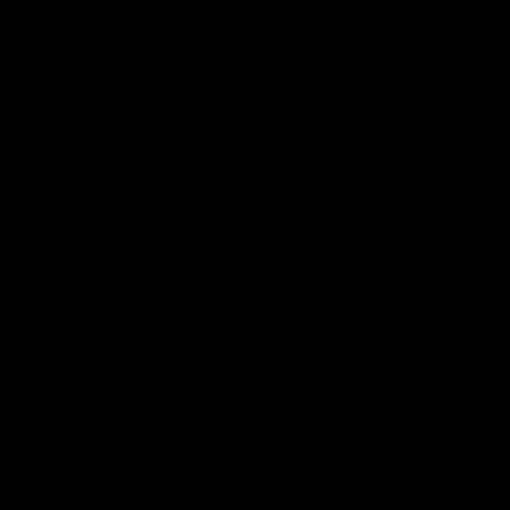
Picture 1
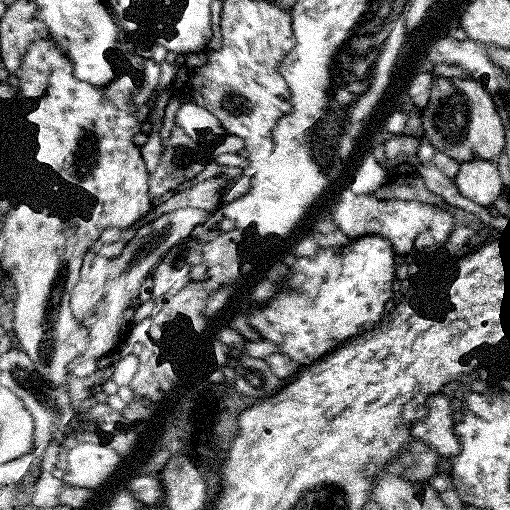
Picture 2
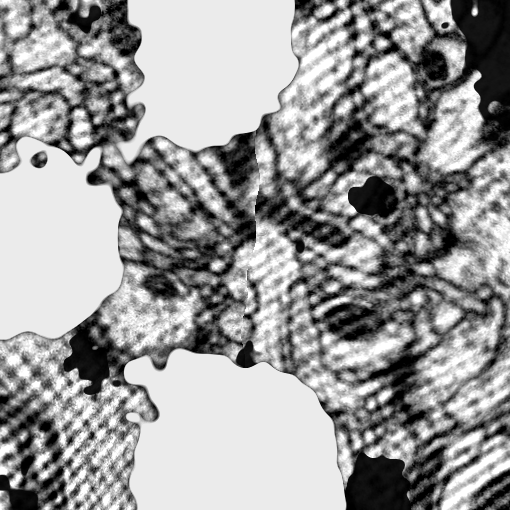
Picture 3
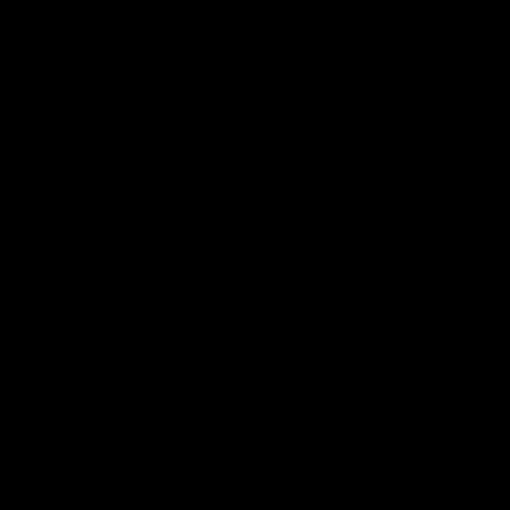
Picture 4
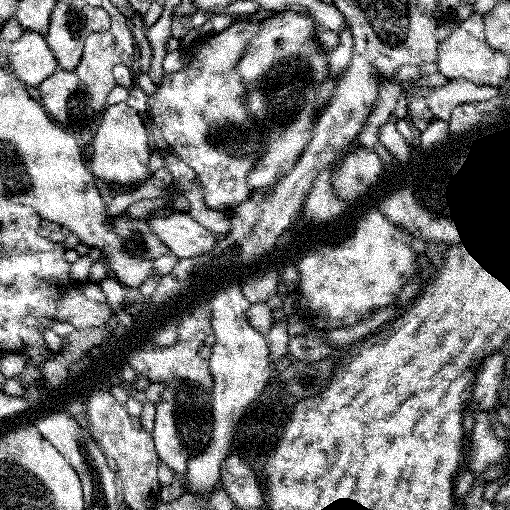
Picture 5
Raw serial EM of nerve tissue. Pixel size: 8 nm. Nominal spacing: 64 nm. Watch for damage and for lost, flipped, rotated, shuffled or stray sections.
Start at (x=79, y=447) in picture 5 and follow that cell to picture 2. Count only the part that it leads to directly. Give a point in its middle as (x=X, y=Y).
(x=49, y=406)

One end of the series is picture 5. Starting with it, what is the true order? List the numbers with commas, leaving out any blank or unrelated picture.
5, 3, 2

